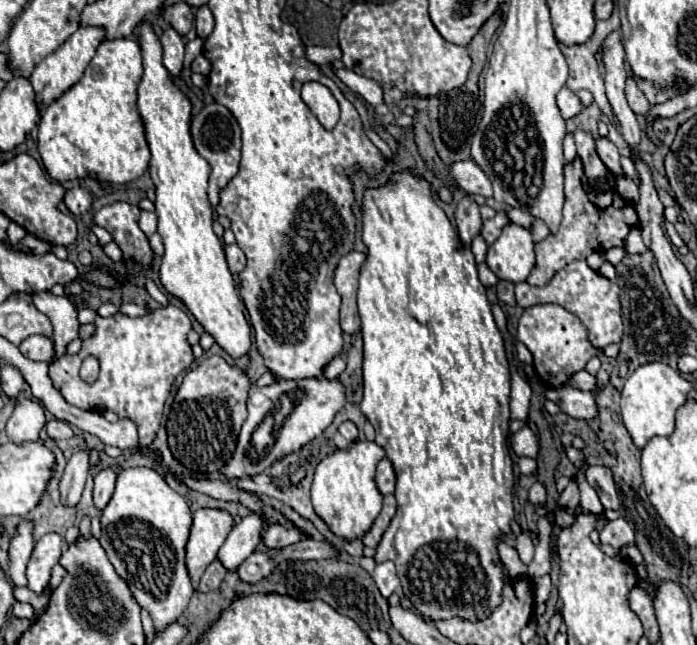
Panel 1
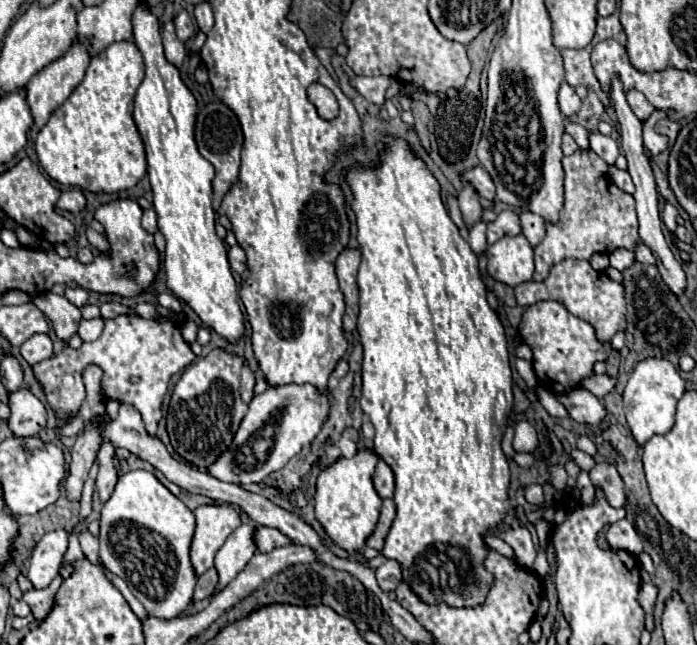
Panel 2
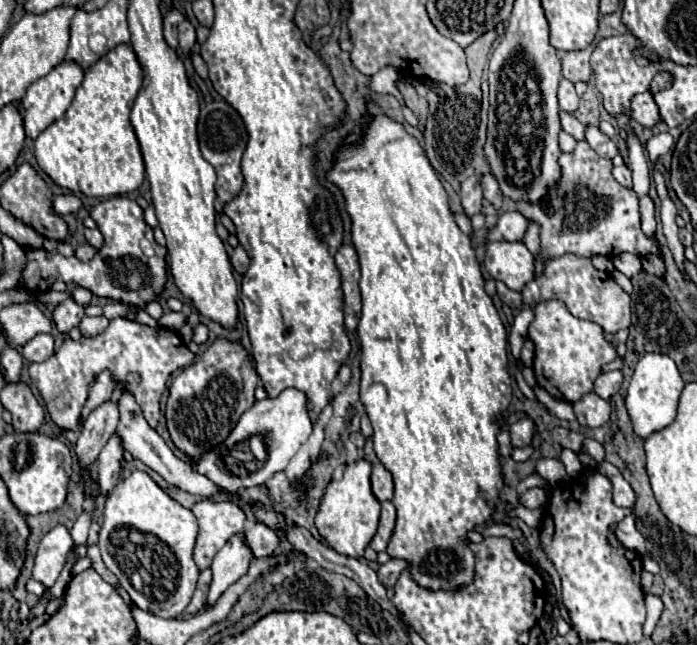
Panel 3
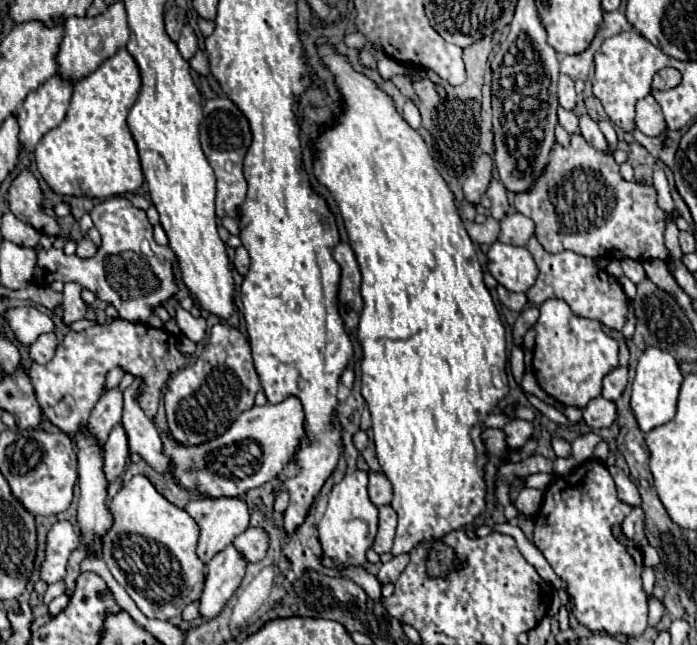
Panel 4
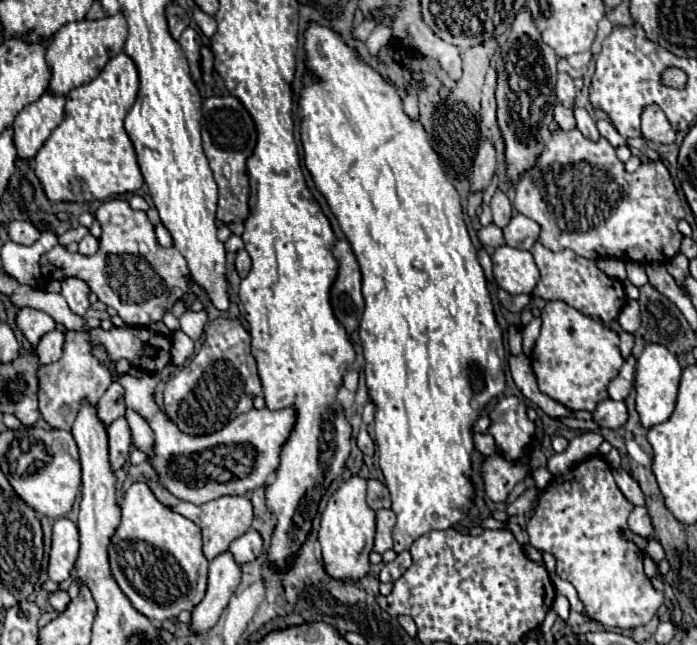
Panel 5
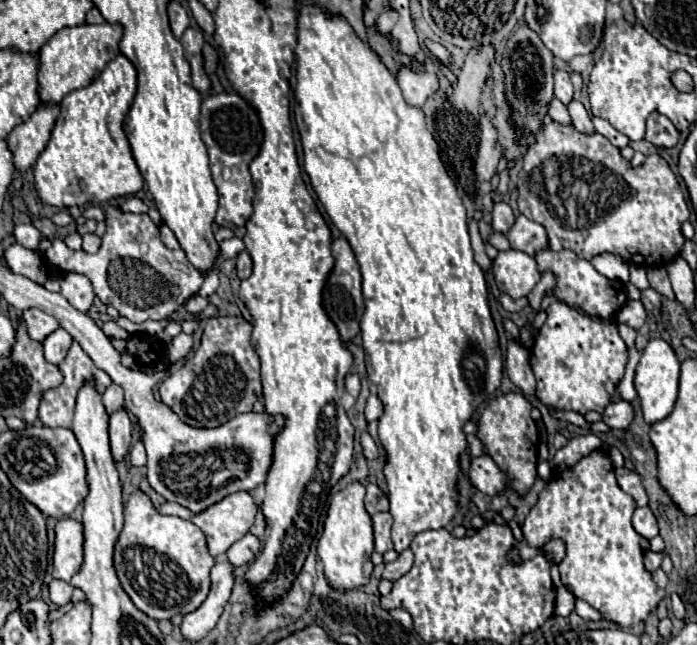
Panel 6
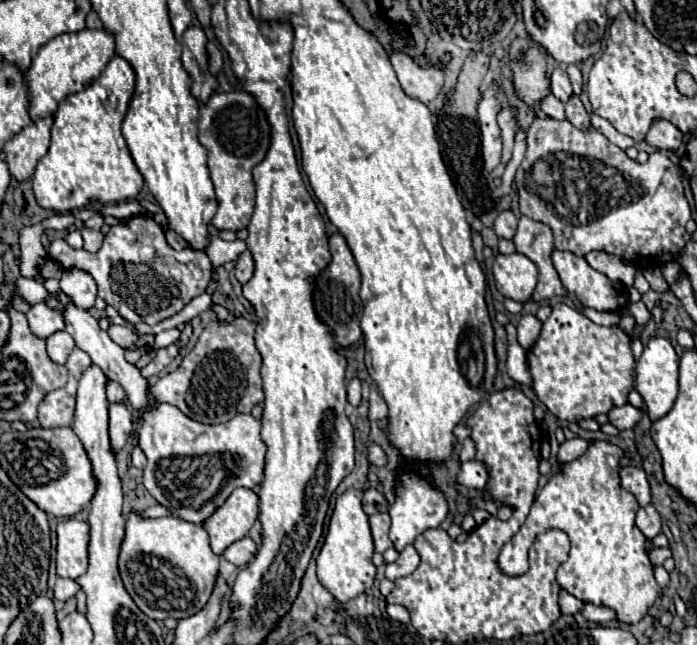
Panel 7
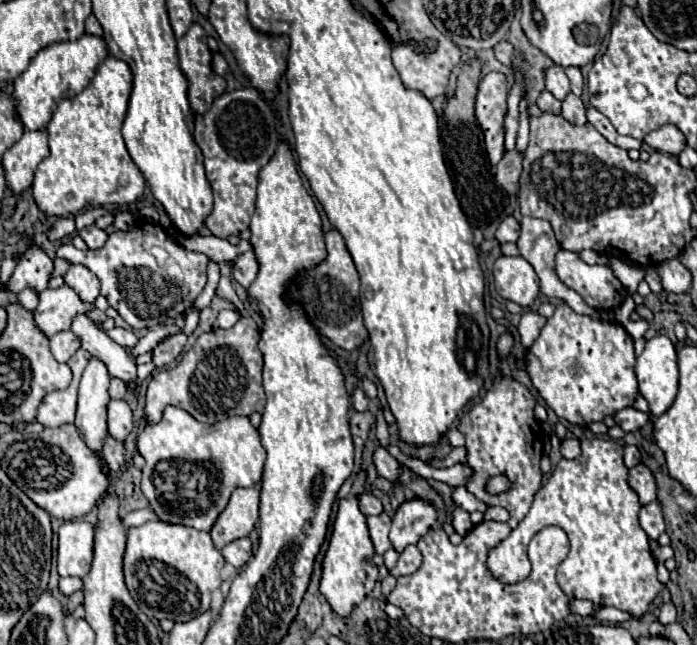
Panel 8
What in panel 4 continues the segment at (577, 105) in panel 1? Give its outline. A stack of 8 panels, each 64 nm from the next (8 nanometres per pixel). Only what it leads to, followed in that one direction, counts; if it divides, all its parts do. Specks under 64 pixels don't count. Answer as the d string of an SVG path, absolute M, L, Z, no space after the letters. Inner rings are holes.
M560 74L560 80L558 80L558 102L566 110L574 110L574 106L576 106L574 80L568 78L566 74Z

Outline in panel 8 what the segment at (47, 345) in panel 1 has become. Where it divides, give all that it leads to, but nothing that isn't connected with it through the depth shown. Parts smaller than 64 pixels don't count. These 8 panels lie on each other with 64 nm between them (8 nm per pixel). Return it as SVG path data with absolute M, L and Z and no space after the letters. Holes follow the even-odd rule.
M60 332L50 338L50 350L58 362L68 362L68 358L80 348L80 340L74 332Z

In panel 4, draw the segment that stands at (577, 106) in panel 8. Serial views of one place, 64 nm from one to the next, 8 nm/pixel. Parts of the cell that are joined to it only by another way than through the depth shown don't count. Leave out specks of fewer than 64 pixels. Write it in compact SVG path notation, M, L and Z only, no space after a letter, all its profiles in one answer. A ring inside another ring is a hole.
M584 112L584 114L580 114L578 116L580 118L580 134L592 144L592 146L596 146L598 150L608 150L608 152L612 152L612 148L606 144L606 140L604 140L604 134L600 132L600 128L598 128L598 124Z

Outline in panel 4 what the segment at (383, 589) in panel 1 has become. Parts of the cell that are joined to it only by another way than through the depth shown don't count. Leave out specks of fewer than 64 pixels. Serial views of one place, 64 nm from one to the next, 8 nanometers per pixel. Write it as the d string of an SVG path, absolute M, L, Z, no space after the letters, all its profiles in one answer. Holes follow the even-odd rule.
M398 554L390 562L382 564L382 568L378 572L380 584L388 584L388 582L394 584L398 580L398 576L404 572L404 568L408 566L408 562L410 562L410 556L408 554Z

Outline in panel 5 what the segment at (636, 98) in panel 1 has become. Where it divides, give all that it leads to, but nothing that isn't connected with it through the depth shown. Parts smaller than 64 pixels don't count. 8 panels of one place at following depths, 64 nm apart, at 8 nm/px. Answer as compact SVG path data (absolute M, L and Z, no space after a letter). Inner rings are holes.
M648 106L642 114L642 136L660 144L674 144L676 132L672 130L666 114L658 106Z

